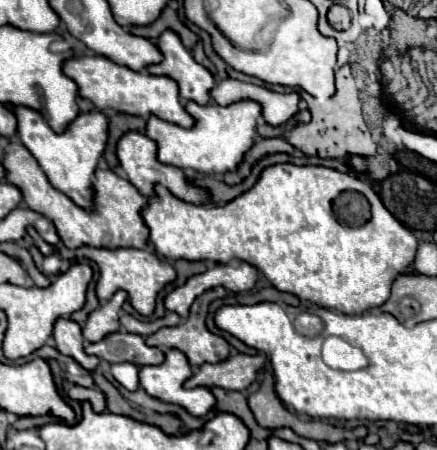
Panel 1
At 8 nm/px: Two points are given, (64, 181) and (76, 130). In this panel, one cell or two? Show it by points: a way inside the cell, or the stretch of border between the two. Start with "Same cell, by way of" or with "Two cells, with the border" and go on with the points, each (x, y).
Same cell, by way of (67, 182), (72, 152)

